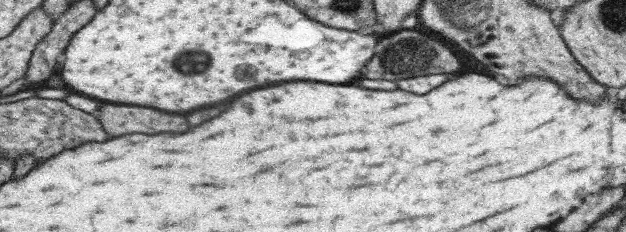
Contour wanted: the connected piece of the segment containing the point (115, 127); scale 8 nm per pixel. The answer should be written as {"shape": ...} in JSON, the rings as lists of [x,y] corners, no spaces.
{"shape":[[[105,105],[93,115],[99,115],[103,119],[103,125],[107,131],[111,131],[113,137],[129,135],[129,133],[147,133],[157,135],[163,131],[175,131],[185,133],[191,129],[187,117],[151,109],[151,107],[127,107],[127,105]]]}

